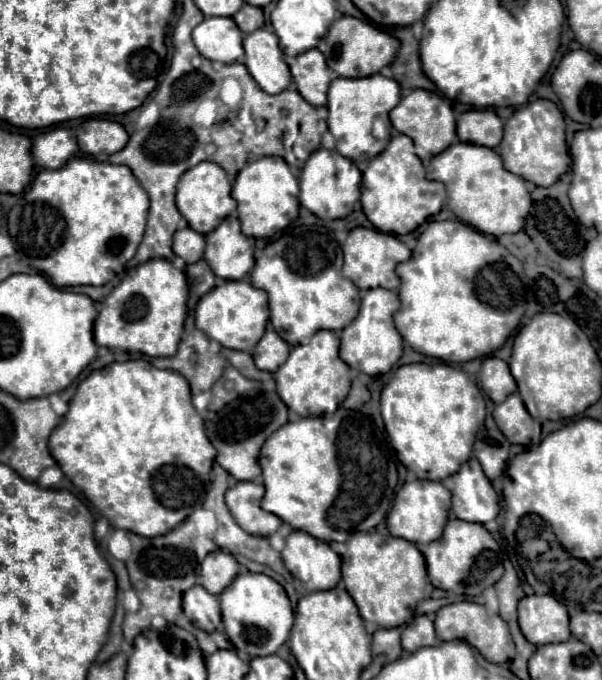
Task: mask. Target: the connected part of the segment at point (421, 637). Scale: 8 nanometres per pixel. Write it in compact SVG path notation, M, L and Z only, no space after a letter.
M421 615L409 621L401 633L401 645L407 653L413 653L425 645L437 645L437 643L439 639L435 635L433 621L427 615Z

